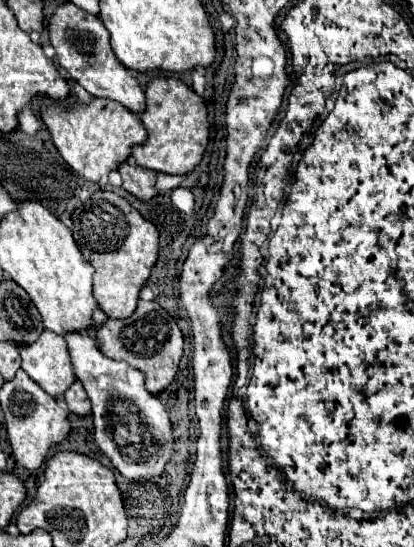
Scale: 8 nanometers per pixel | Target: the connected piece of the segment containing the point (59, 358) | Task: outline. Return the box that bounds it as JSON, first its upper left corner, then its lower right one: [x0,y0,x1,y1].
[19,330,75,398]

